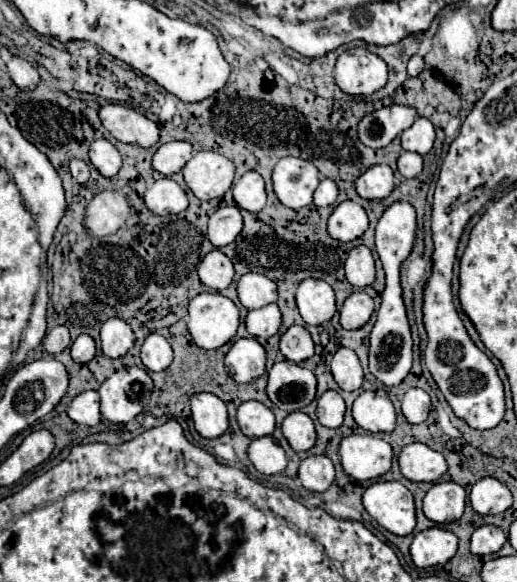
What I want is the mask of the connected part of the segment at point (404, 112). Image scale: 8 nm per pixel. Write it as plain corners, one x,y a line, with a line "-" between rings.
391,105
365,115
359,123
359,139
371,147
387,147
397,135
417,121
417,111
409,105

